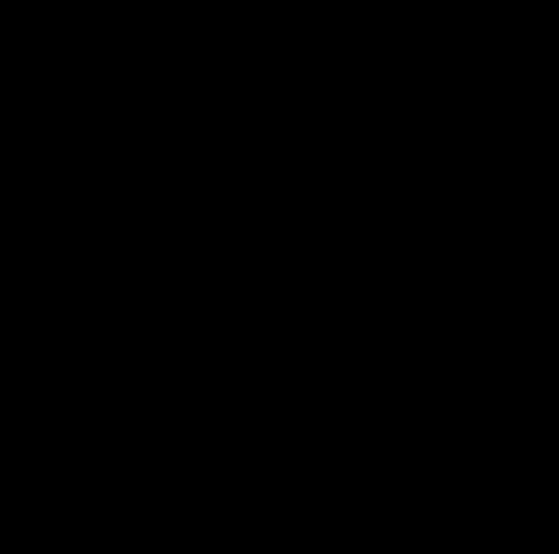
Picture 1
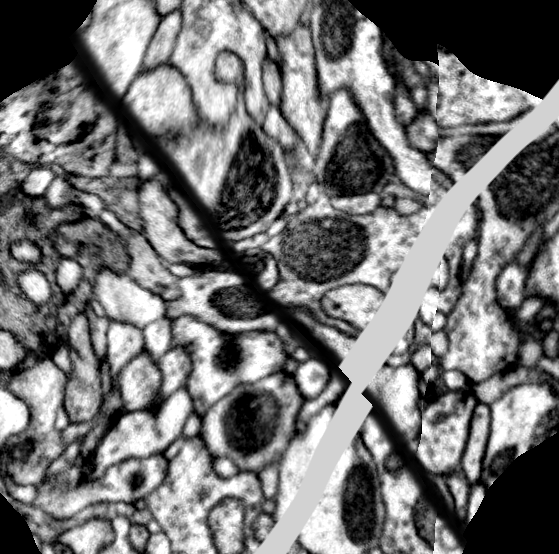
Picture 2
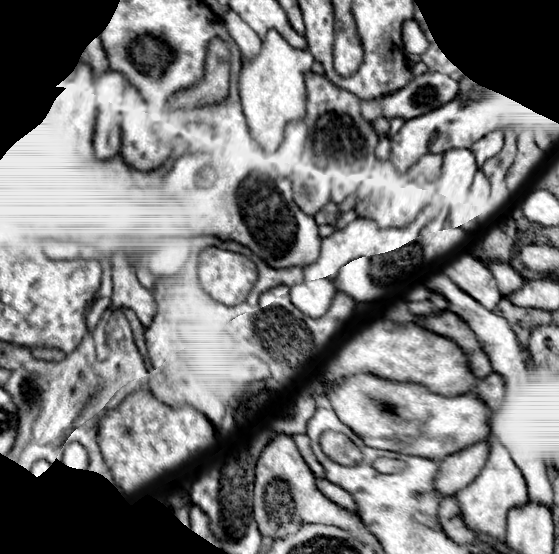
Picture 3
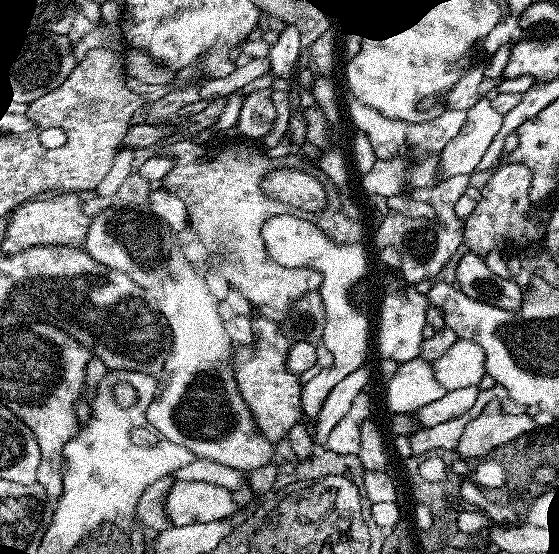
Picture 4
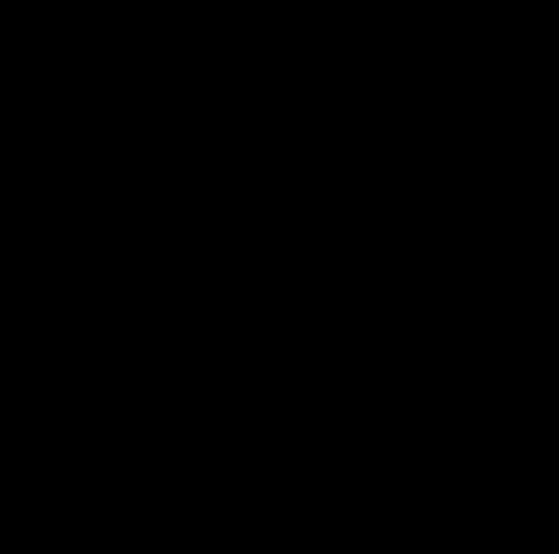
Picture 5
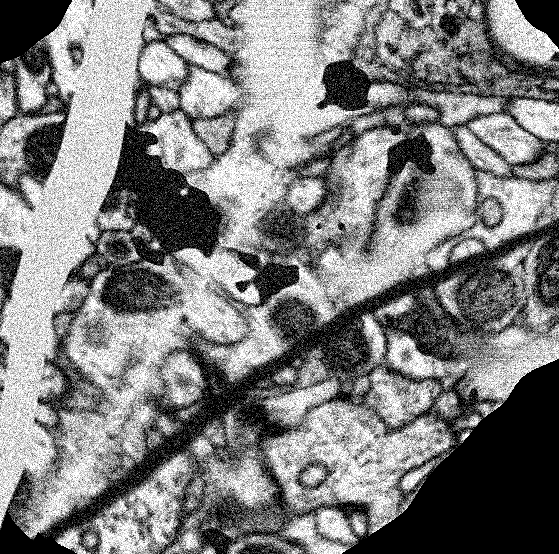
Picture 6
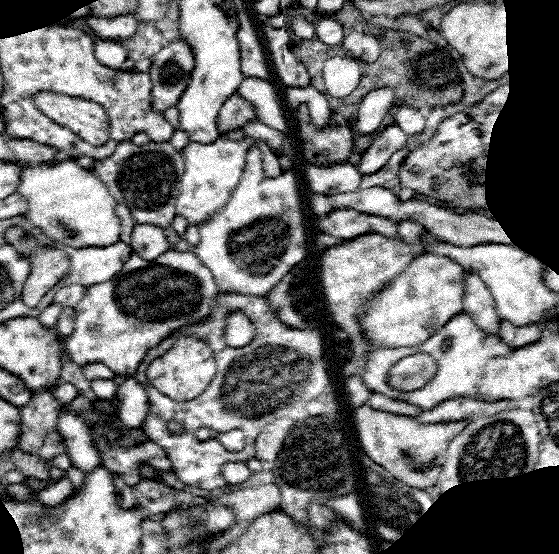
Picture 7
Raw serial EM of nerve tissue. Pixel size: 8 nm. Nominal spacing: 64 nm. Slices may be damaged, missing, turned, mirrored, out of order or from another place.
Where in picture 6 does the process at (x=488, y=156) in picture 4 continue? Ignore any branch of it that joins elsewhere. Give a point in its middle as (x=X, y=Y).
(x=52, y=149)

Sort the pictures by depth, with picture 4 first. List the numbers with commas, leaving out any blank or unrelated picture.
4, 6, 3, 7, 2

